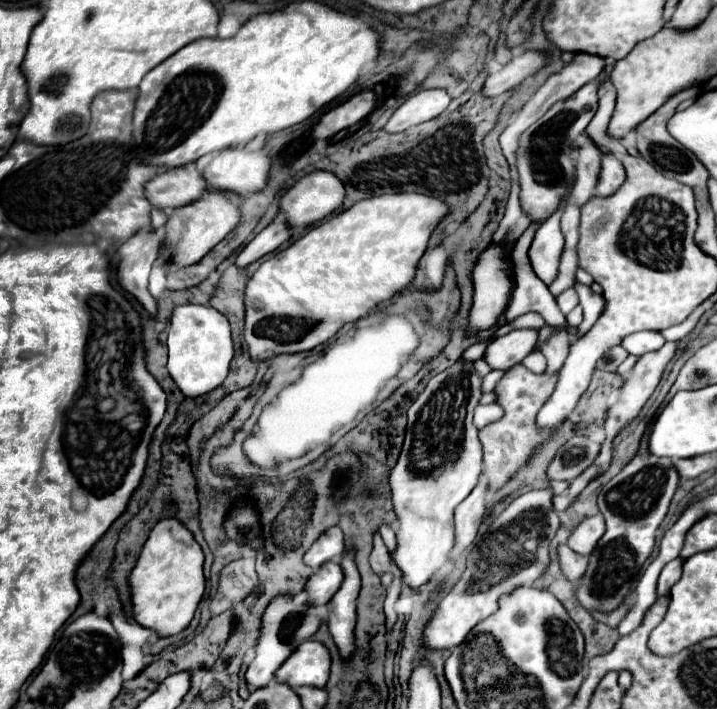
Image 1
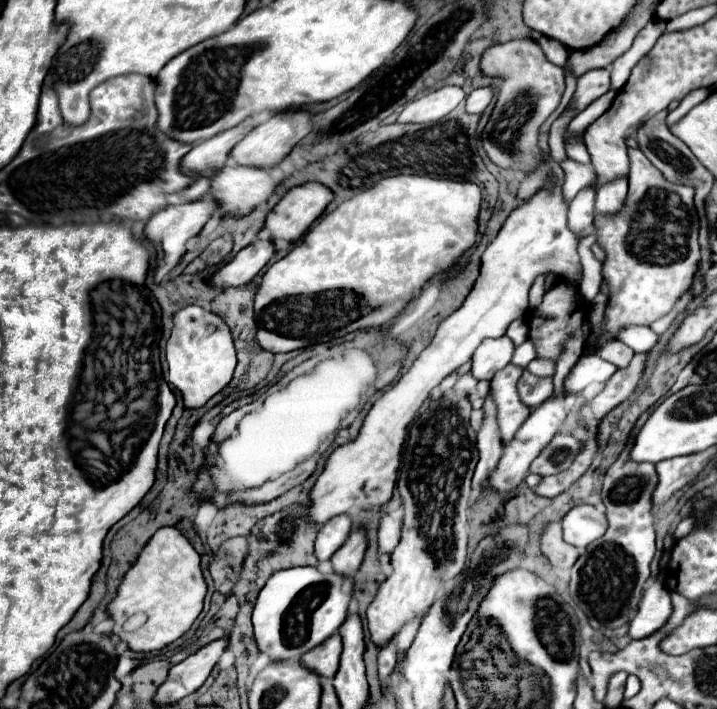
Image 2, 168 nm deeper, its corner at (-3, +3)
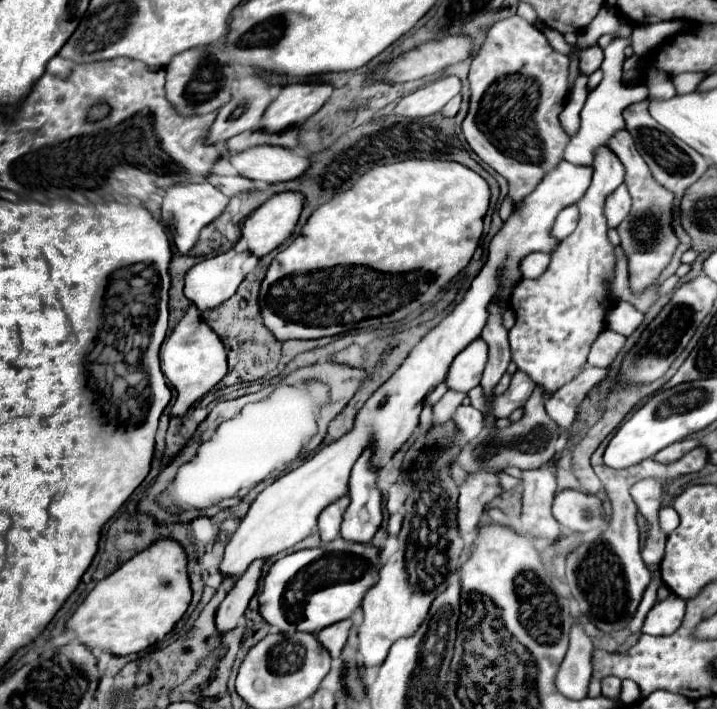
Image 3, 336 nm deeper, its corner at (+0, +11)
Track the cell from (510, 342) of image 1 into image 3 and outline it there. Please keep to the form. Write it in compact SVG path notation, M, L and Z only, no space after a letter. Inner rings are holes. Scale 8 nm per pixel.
M483 338L473 340L453 360L453 364L449 368L449 376L447 376L447 386L453 390L459 390L459 392L469 392L471 388L475 388L481 380L485 364L487 364L487 354L489 354L489 348L487 348L485 340Z

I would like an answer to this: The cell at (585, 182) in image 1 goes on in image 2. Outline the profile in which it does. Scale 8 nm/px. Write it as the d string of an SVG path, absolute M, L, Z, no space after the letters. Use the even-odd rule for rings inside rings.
M586 188L580 192L572 202L568 210L568 228L574 234L582 234L588 230L594 222L594 200L596 200L596 190Z

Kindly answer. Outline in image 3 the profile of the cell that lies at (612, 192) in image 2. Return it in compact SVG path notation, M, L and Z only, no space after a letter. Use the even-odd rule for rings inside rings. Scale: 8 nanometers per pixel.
M621 184L605 200L603 210L605 210L605 218L607 218L609 228L615 228L629 214L629 208L631 208L631 196L629 196L625 184Z

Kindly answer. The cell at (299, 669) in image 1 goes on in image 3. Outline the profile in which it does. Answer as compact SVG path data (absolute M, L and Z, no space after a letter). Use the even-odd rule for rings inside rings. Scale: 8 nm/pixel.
M341 620L337 624L331 624L329 628L323 628L319 634L317 634L317 640L323 648L327 648L327 652L331 654L331 658L339 658L341 654L341 648L345 646L347 642L347 634L349 634L349 628L351 628L351 620Z

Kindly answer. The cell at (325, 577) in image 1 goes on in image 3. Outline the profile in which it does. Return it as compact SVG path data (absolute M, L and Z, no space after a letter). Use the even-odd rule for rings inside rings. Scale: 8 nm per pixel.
M365 450L359 464L351 472L349 498L351 504L343 516L341 538L347 542L369 544L381 526L381 492L375 486L377 474L369 468L371 452Z

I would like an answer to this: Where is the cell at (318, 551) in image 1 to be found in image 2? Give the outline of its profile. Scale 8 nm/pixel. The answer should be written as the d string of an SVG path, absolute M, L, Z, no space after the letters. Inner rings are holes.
M340 514L340 516L328 520L316 538L316 558L320 562L330 560L332 554L344 544L350 530L352 530L352 520L348 514Z

